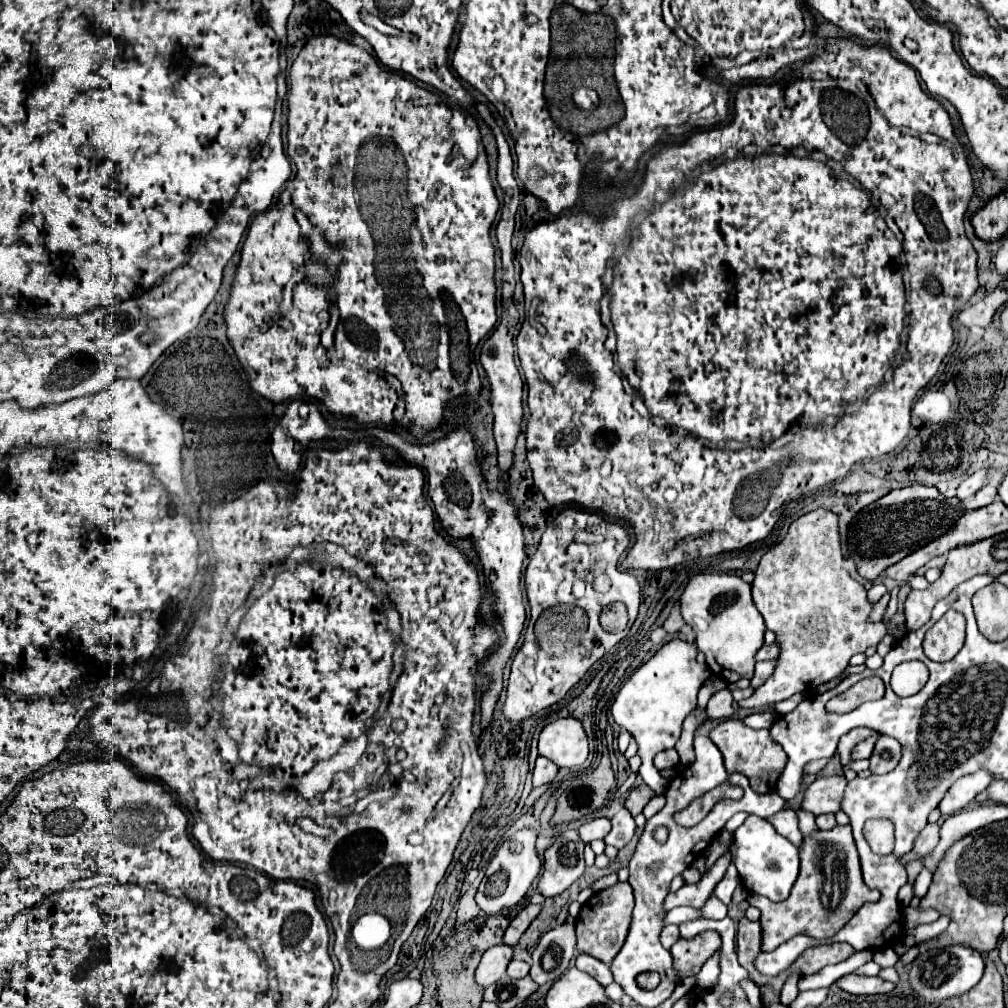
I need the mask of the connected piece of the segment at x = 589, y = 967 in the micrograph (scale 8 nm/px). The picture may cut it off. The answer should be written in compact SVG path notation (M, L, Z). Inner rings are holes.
M578 955L576 957L576 967L588 975L592 975L602 987L610 985L612 983L612 973L610 973L610 967L590 955Z

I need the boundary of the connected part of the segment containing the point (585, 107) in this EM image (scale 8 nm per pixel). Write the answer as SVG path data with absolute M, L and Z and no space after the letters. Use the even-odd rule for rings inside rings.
M587 87L576 89L572 95L572 101L574 101L574 105L576 105L578 109L582 109L582 111L594 111L594 109L598 109L598 105L600 105L598 93L596 93L594 89Z

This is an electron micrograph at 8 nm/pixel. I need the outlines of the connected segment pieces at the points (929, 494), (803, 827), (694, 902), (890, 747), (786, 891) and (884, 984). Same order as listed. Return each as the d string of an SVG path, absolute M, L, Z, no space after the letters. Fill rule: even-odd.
M914 483L904 489L894 489L864 507L860 515L852 519L848 527L848 555L856 561L856 569L864 579L876 581L890 565L944 535L960 515L958 499L946 499L934 487Z
M798 809L798 817L800 817L800 831L802 835L810 835L812 831L816 831L816 825L814 825L814 815Z
M724 853L722 857L718 857L716 865L706 872L706 875L696 885L682 885L676 893L668 893L668 897L664 901L666 911L680 907L680 905L702 907L706 903L706 899L710 897L712 889L716 887L716 883L724 877L728 865L730 865L730 853Z
M880 735L876 745L874 745L872 757L870 757L870 773L872 775L890 773L900 761L900 749L902 747L900 747L900 743L896 739Z
M749 815L734 833L736 849L736 867L742 879L742 885L750 893L758 893L774 902L781 902L790 895L790 889L800 870L799 850L789 840L776 833L768 821L756 815ZM776 863L778 869L770 865Z
M844 975L836 981L842 991L848 991L852 995L878 995L878 993L890 993L894 985L890 981L884 981L882 977L866 977L866 975Z

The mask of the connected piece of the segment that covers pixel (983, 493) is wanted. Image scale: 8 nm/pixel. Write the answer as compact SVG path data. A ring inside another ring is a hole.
M986 485L986 487L982 487L972 499L966 499L966 509L980 509L980 507L986 507L986 505L990 505L992 501L996 501L996 487L992 487L992 485Z

